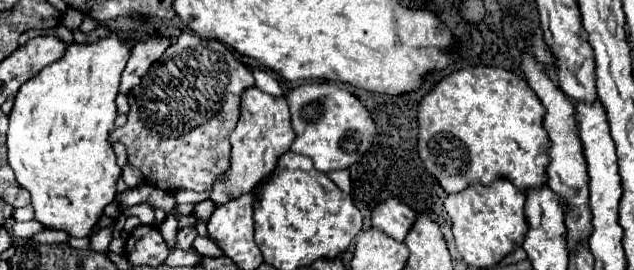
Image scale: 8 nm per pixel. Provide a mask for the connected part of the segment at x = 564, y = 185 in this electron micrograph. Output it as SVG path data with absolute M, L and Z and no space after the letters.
M523 53L523 75L529 83L529 87L537 93L537 97L541 99L543 107L547 109L543 125L551 137L551 165L547 167L547 175L549 175L549 187L559 193L563 199L567 199L567 205L571 211L567 211L567 235L569 239L579 243L585 243L587 237L591 235L591 211L587 205L587 197L589 197L589 175L587 175L587 163L583 157L583 145L579 141L577 135L577 123L575 123L575 107L571 103L571 99L555 85L555 81L543 71L543 67L529 55Z

